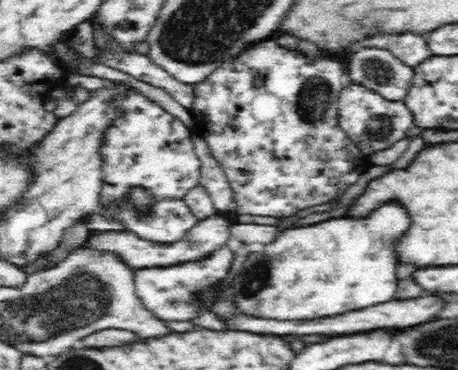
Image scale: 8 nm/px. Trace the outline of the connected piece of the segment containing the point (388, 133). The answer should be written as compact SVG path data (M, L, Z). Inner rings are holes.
M349 81L338 99L339 120L341 129L345 130L349 140L369 157L375 151L391 147L405 137L405 133L415 125L415 117L404 100L389 101L376 90L361 85L359 81Z

